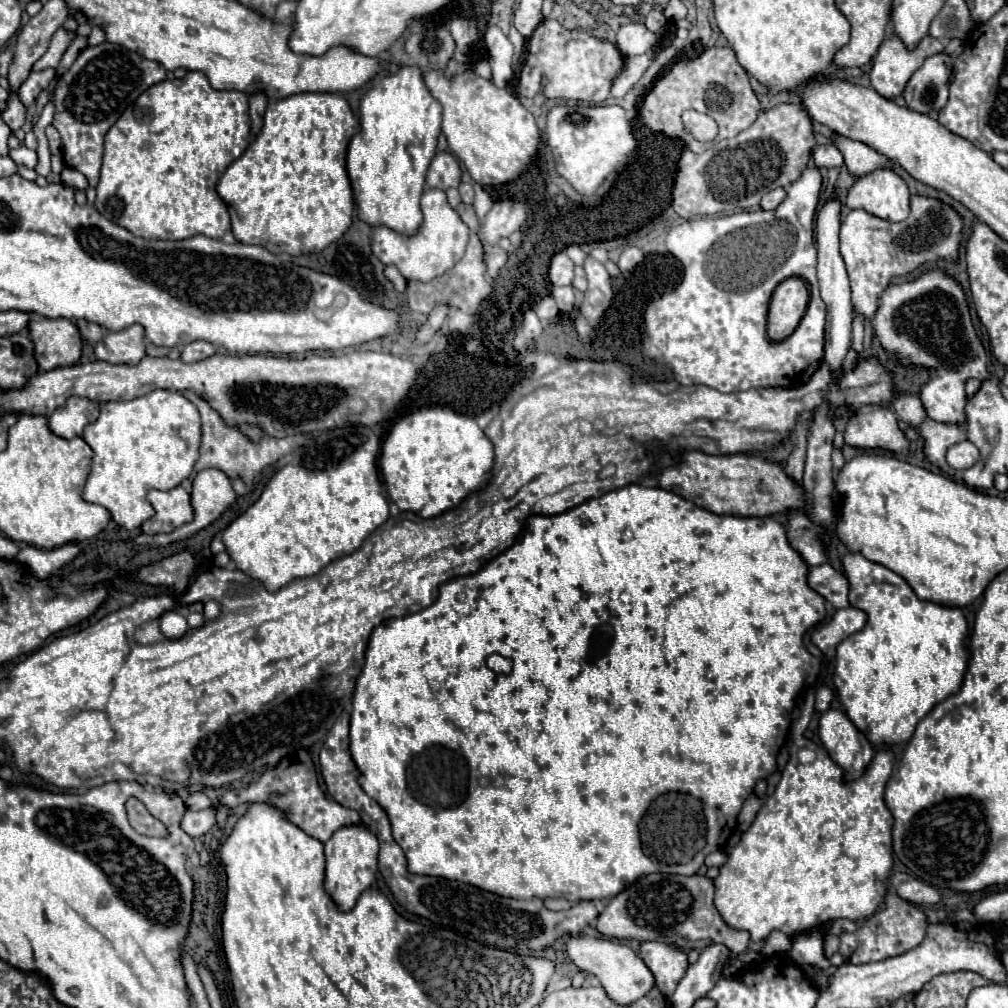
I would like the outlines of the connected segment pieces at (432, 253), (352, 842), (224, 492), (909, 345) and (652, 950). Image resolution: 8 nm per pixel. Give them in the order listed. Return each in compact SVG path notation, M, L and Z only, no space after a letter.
M426 188L422 194L422 212L424 222L416 236L404 238L388 228L372 228L372 250L378 256L380 262L388 266L396 266L398 272L406 280L418 280L418 282L430 282L438 276L442 276L446 270L450 270L464 254L468 244L468 226L462 222L458 212L448 204L446 192Z
M344 826L324 844L326 874L324 890L338 906L338 910L348 912L354 908L358 896L372 886L378 872L378 840L366 826Z
M206 468L206 470L200 470L192 482L192 506L194 506L194 520L188 524L188 526L182 526L177 528L168 534L158 534L155 536L149 536L144 533L132 538L132 541L139 545L154 545L159 544L161 546L167 546L172 542L180 542L188 538L193 537L198 530L206 528L210 522L214 522L232 502L236 500L236 492L232 488L232 482L230 478L226 478L226 474L222 474L222 470L214 470L214 468Z
M932 270L912 282L890 286L878 300L872 326L884 350L898 358L902 366L926 366L936 372L934 378L926 380L920 394L926 414L936 422L962 422L968 402L964 384L972 374L986 374L988 360L972 328L962 286L942 270Z
M642 942L640 958L654 974L658 990L666 998L672 998L678 982L682 980L682 974L686 974L688 970L686 954L662 942Z

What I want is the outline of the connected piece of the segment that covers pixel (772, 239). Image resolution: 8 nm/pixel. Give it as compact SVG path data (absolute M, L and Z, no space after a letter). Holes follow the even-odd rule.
M810 166L802 172L800 180L796 180L790 188L788 188L788 196L786 200L776 208L776 210L770 210L770 212L764 212L764 210L756 210L756 212L738 212L738 214L732 214L732 216L718 216L718 218L698 218L698 220L686 220L678 226L674 226L668 236L666 236L666 246L668 246L668 252L678 258L684 266L684 278L680 282L680 286L664 296L660 296L658 300L650 302L648 308L646 308L646 314L644 314L644 324L646 324L646 338L644 338L644 354L658 360L658 362L664 362L672 368L674 372L674 378L678 384L684 384L684 386L692 386L692 384L704 384L704 386L710 386L710 388L716 388L720 392L740 392L740 390L748 390L748 388L766 388L766 386L784 386L788 384L790 386L800 386L804 384L812 374L814 370L820 366L822 362L822 356L824 356L824 324L826 324L826 306L820 298L820 288L818 288L818 278L816 278L816 246L814 246L814 232L812 232L812 218L814 218L814 212L816 212L816 204L818 204L818 194L820 194L820 184L822 184L822 176L820 176L820 170L816 166ZM790 276L800 276L802 280L808 282L810 290L810 304L808 304L808 310L804 313L800 320L794 334L788 336L786 340L782 342L772 342L766 334L766 312L768 312L768 302L770 302L770 296L774 292L774 288L784 280L784 278L790 278Z

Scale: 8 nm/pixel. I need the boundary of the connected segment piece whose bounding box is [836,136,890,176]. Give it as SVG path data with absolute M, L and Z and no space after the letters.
M844 136L836 138L836 146L844 156L844 162L854 176L864 176L876 168L890 166L890 160L882 154L878 154L874 148L866 146L864 142L856 142Z

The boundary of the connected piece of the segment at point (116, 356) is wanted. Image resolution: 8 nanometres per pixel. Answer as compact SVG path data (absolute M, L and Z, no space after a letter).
M134 324L120 332L108 332L96 344L96 358L110 364L138 364L146 356L144 330Z

